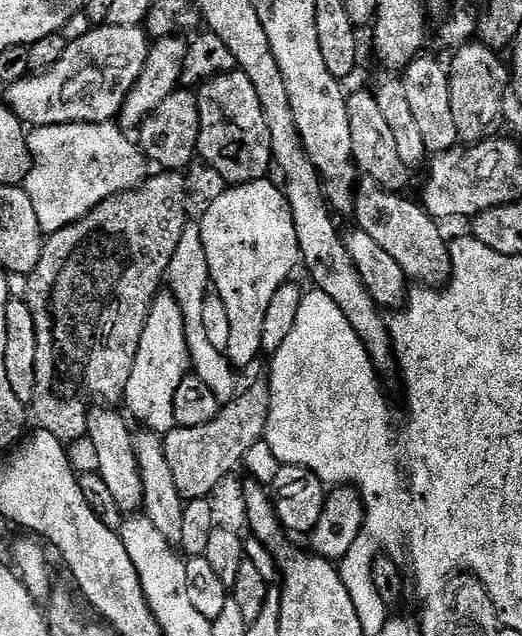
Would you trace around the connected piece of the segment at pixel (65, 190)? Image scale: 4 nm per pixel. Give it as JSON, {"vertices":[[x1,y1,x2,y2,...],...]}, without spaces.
{"vertices":[[117,121,38,126,27,133,27,138,34,163,30,175,26,177,24,189,32,200,32,208,36,208,36,220,40,222,42,233,46,236,55,234,57,230,62,230,74,222,79,222,81,218,86,218,88,212,92,212,92,208,96,208,104,200,123,194,125,190,134,190,148,177,146,155]]}

